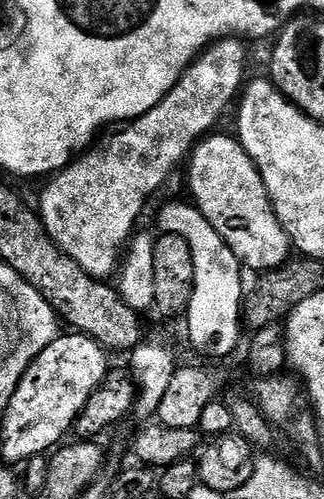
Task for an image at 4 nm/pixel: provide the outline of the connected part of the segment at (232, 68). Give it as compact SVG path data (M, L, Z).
M220 39L211 43L187 67L186 72L178 78L176 85L167 95L155 107L148 109L148 113L123 126L119 130L123 131L119 135L112 136L103 151L87 150L47 182L51 183L42 191L42 207L40 206L46 234L91 279L106 281L111 278L110 274L113 276L119 270L124 248L135 234L134 226L137 225L146 202L169 181L170 174L181 163L183 166L184 160L194 150L196 144L217 128L214 126L221 121L222 114L229 107L231 110L247 78L246 47L247 44L240 39Z

